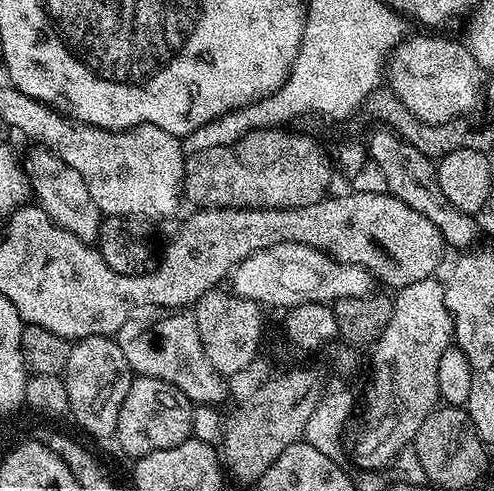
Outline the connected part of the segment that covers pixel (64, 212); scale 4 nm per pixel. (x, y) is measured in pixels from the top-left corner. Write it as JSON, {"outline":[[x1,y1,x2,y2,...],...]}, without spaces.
{"outline":[[32,145,29,148,28,152,23,152,22,162,24,171,28,174,30,191,34,196,35,202,62,229,74,233,80,239,95,240,100,233,102,212,98,209,98,205,94,205,94,197,90,197,90,189,86,189,86,181,82,181,82,173,70,169,70,165,66,165,66,161,62,161,62,157,55,155,49,147]]}

